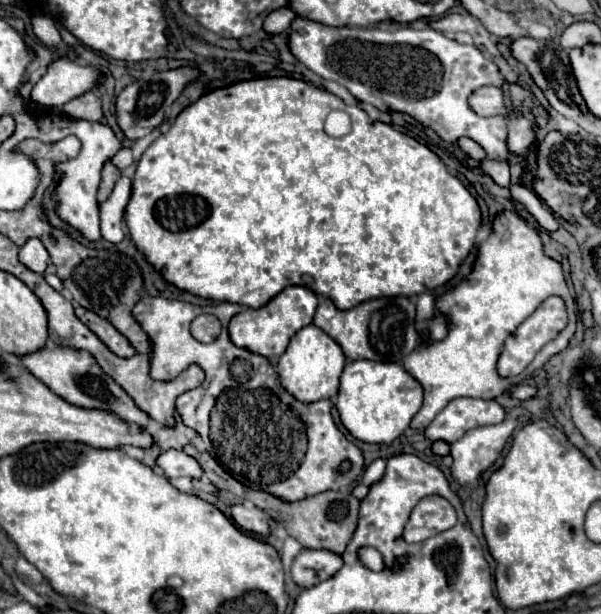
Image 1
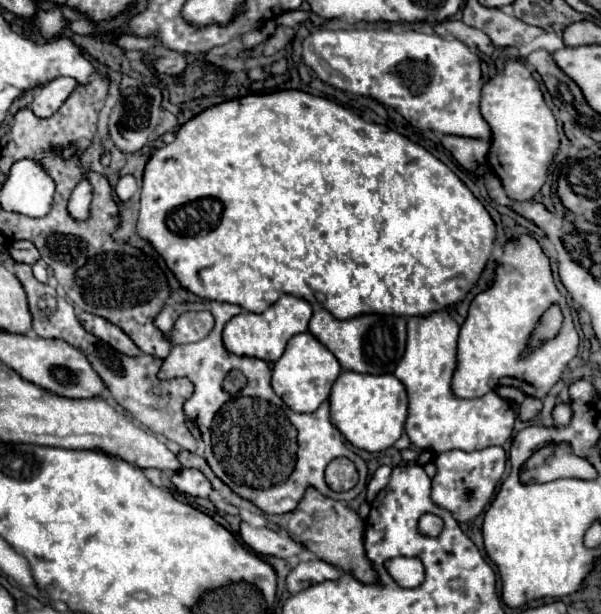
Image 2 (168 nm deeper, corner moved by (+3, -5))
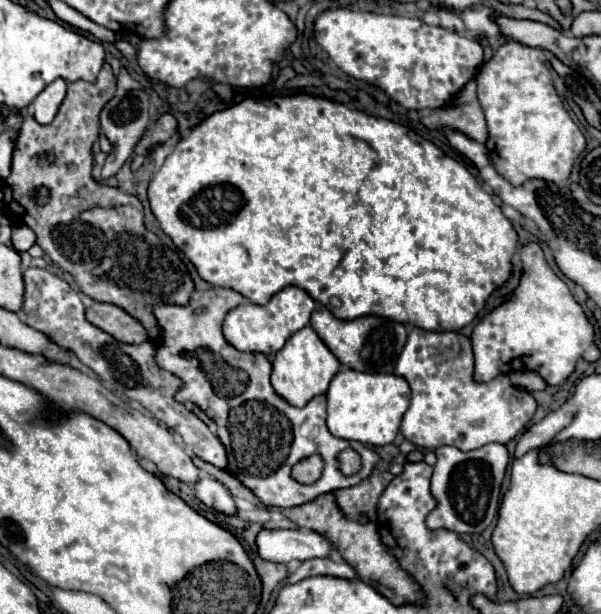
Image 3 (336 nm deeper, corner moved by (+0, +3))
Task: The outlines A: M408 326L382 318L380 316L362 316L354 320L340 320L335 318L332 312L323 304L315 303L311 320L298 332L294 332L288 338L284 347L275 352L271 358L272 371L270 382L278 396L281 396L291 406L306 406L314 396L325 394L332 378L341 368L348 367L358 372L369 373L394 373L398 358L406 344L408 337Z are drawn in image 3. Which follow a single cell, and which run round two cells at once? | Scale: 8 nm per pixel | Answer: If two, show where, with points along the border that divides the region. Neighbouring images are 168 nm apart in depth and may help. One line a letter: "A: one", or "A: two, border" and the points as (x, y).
A: two, border (309, 324), (326, 346), (342, 367)

